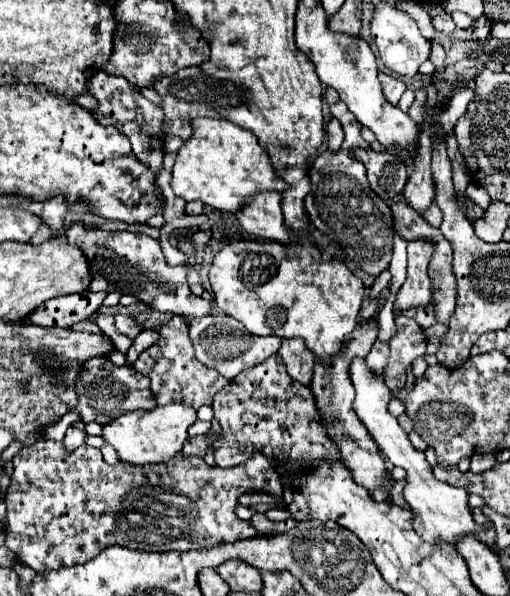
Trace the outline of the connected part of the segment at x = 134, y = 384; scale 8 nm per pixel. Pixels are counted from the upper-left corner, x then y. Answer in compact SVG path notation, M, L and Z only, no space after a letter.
M89 359L85 363L85 371L79 377L77 383L77 393L79 393L79 405L77 405L77 413L81 413L83 421L97 421L97 423L107 423L105 419L113 419L119 417L127 411L137 411L137 409L145 409L151 411L157 407L155 403L155 395L151 395L151 387L149 387L149 379L145 375L139 375L135 369L131 367L115 367L109 359Z

